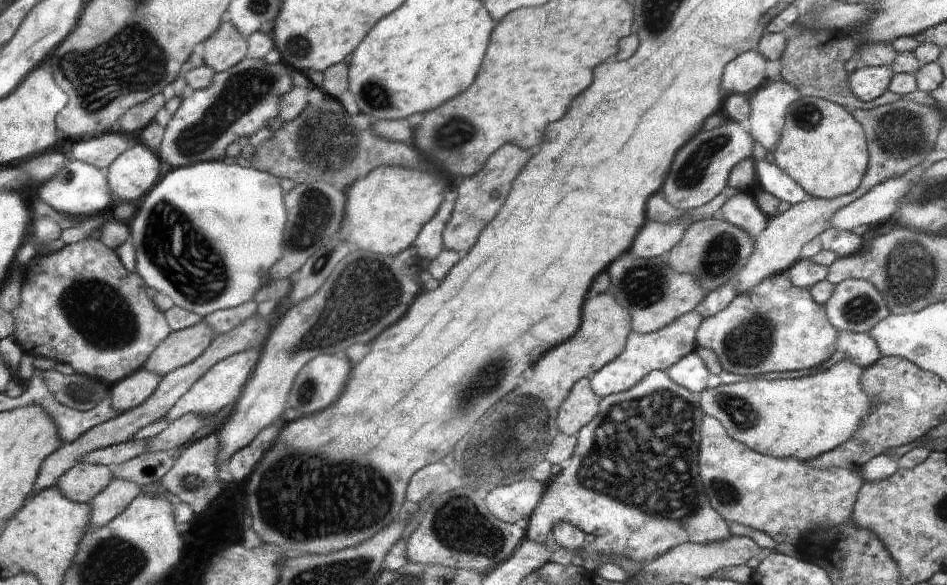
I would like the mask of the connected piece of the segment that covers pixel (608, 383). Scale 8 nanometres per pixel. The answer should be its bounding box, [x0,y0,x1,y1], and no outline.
[590,310,704,398]

